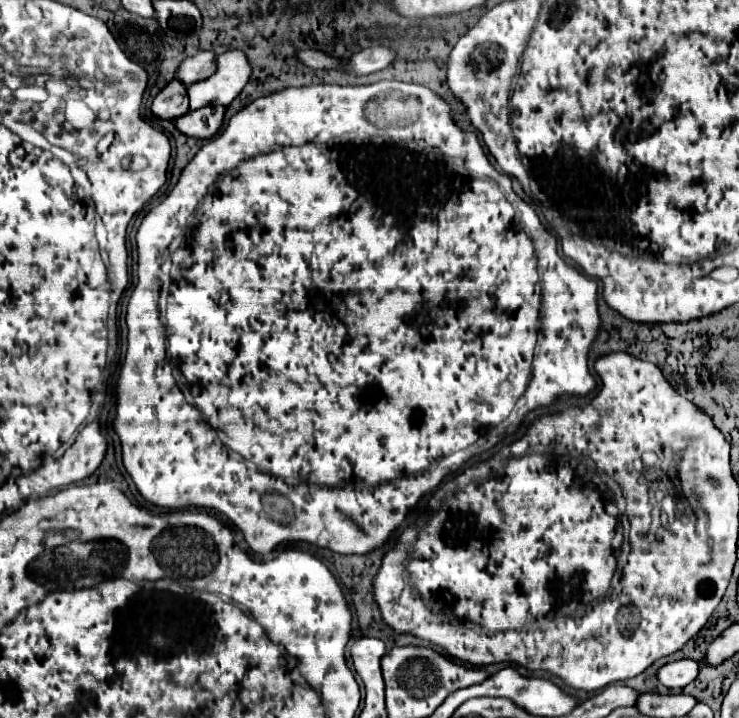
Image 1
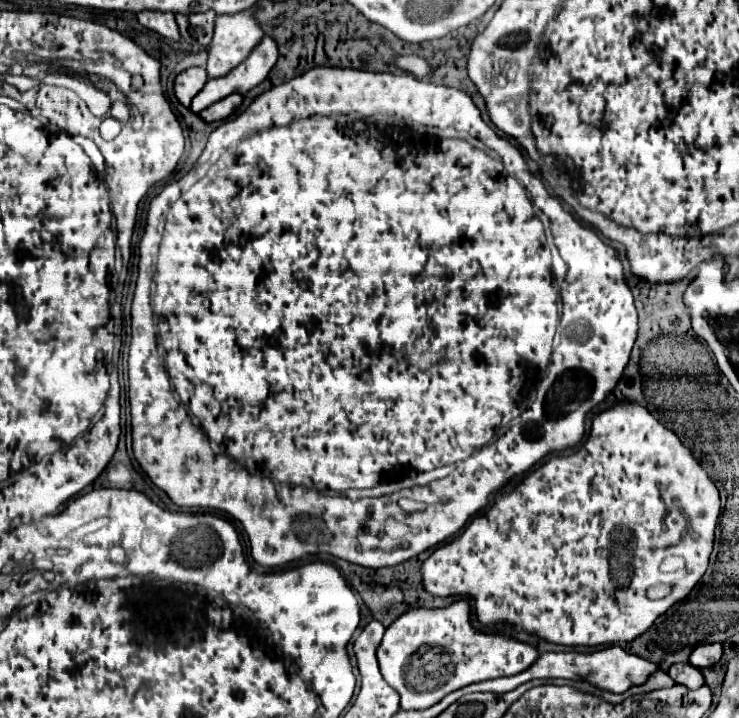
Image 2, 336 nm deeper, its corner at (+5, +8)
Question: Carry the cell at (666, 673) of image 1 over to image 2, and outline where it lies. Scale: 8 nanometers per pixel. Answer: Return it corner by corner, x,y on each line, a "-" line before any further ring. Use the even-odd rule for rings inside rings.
710,643
710,645
700,645
690,653
690,665
702,669
702,667
712,667
718,659
722,657
722,645
720,643

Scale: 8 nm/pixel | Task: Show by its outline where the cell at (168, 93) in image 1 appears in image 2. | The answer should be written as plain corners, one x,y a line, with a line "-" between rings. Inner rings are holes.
190,67
190,69
182,71
182,73
178,73
178,77
174,81
174,93
176,93
178,101
184,107
190,107
192,97
204,87
206,79
208,79
206,71
198,69
198,67

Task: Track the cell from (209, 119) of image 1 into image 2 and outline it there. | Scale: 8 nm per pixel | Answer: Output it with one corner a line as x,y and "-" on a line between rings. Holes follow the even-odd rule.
232,93
228,95
226,99
220,99
218,103
206,107
204,111
200,111
200,117
206,121
206,123
214,123
214,121
224,121
228,119
236,107
242,103
242,95
240,93

